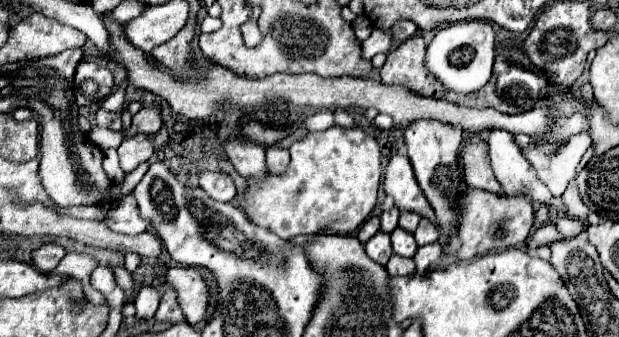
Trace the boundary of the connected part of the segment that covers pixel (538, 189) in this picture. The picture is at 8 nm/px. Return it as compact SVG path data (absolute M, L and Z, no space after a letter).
M486 130L488 154L492 160L492 170L496 180L502 184L504 192L526 192L532 202L540 202L546 206L554 206L556 210L566 214L566 206L560 196L552 196L552 192L536 180L536 172L522 156L520 148L514 142L514 136L504 130Z

